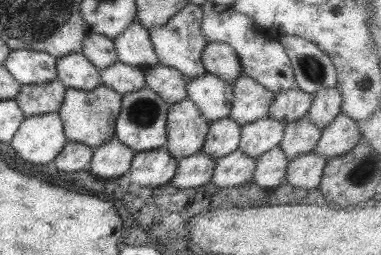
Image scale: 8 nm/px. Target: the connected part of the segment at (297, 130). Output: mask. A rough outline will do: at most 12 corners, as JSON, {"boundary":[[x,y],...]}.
{"boundary":[[307,118],[285,124],[278,145],[287,160],[309,154],[321,129]]}

